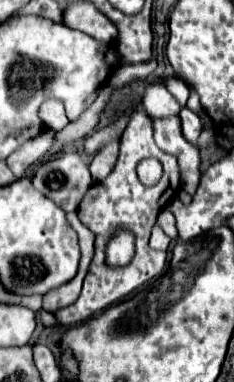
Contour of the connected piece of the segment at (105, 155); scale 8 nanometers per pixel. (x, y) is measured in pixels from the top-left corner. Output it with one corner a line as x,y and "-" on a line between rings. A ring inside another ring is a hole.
119,139
112,140
112,142
106,144
104,148
100,148
100,152
94,156
92,164
90,164
90,174
94,176
94,182
98,180
104,180
114,164
116,164
117,158
119,155

